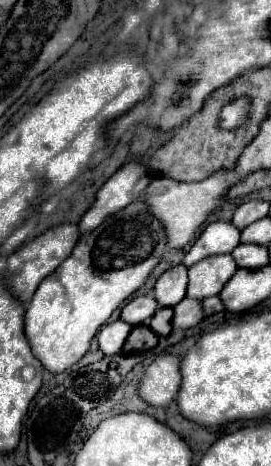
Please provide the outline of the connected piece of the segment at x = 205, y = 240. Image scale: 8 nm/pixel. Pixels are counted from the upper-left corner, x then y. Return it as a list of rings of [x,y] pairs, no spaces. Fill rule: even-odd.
[[[223,220],[211,222],[195,240],[191,250],[185,254],[183,264],[191,268],[191,264],[197,264],[207,256],[231,254],[237,244],[239,244],[239,230],[231,222],[223,222]]]

